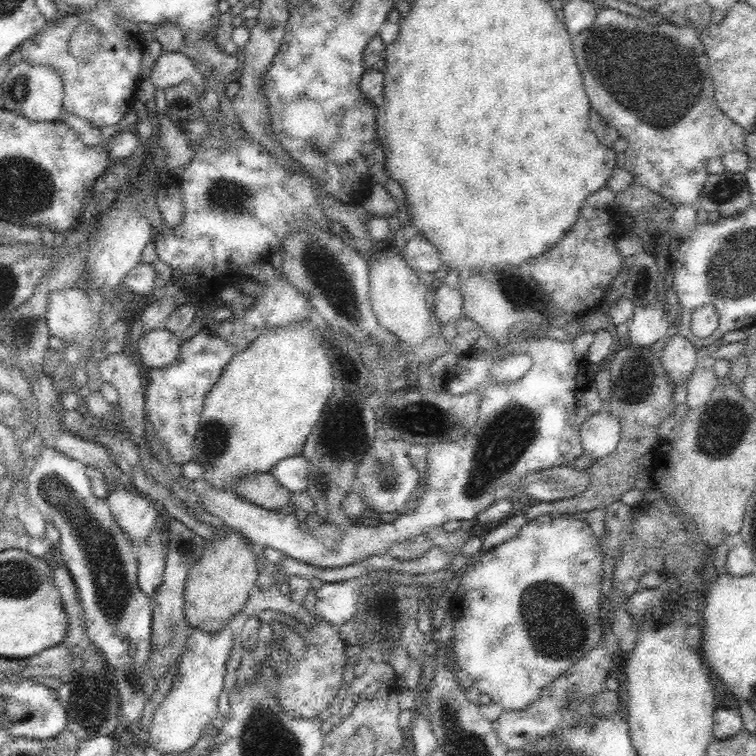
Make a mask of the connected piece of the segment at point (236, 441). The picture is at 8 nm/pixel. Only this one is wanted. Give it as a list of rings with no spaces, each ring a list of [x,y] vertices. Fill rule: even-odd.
[[[312,322],[308,324],[292,324],[284,330],[274,330],[274,332],[264,332],[260,334],[252,344],[249,344],[228,362],[222,376],[220,376],[218,382],[214,384],[210,394],[205,399],[203,405],[203,412],[201,413],[201,418],[199,421],[199,428],[196,432],[194,451],[196,451],[196,456],[194,456],[193,461],[197,462],[203,469],[204,473],[197,479],[198,483],[206,483],[208,487],[216,489],[216,491],[231,491],[233,487],[236,487],[241,481],[244,481],[248,476],[256,475],[257,473],[266,473],[271,471],[276,464],[284,458],[302,455],[304,446],[308,441],[310,432],[312,428],[316,426],[320,414],[322,414],[322,408],[328,400],[328,396],[332,394],[332,382],[334,382],[334,374],[332,374],[332,364],[324,352],[324,348],[320,346],[320,340],[318,336],[314,334],[315,324],[312,326]]]

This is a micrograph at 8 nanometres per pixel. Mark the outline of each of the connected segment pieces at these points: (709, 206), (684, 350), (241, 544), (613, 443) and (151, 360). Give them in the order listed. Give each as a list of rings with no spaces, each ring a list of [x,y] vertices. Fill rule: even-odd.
[[[724,171],[706,177],[698,202],[702,210],[718,210],[722,217],[734,216],[746,210],[751,203],[751,194],[745,173]]]
[[[679,334],[666,338],[666,345],[660,356],[669,381],[678,386],[684,384],[696,367],[696,347]]]
[[[218,530],[218,539],[207,541],[204,555],[190,568],[184,585],[184,614],[190,626],[202,632],[220,632],[230,620],[242,613],[248,598],[263,581],[260,561],[250,543],[238,532]]]
[[[600,410],[592,414],[580,430],[584,453],[602,459],[616,450],[621,438],[619,419],[611,412]]]
[[[165,328],[149,330],[138,339],[142,364],[152,369],[164,368],[176,360],[181,344],[182,341]]]

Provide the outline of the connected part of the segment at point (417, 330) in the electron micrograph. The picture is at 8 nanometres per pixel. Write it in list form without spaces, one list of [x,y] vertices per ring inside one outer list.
[[[394,247],[373,253],[369,269],[369,297],[380,326],[404,342],[422,342],[428,336],[428,318],[432,310],[426,305],[429,289],[420,281],[419,272],[412,270]]]

